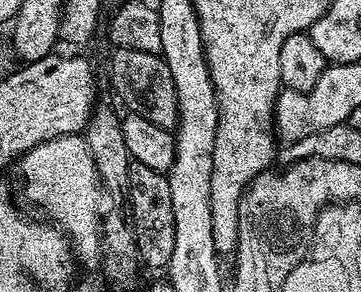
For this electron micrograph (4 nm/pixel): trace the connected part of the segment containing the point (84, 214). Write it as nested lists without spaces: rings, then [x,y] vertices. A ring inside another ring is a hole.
[[[83,134],[63,135],[40,143],[19,160],[20,175],[24,178],[24,199],[41,211],[45,220],[51,221],[68,236],[74,255],[81,264],[101,258],[100,228],[102,210],[100,195],[102,184],[96,172],[94,157]]]

